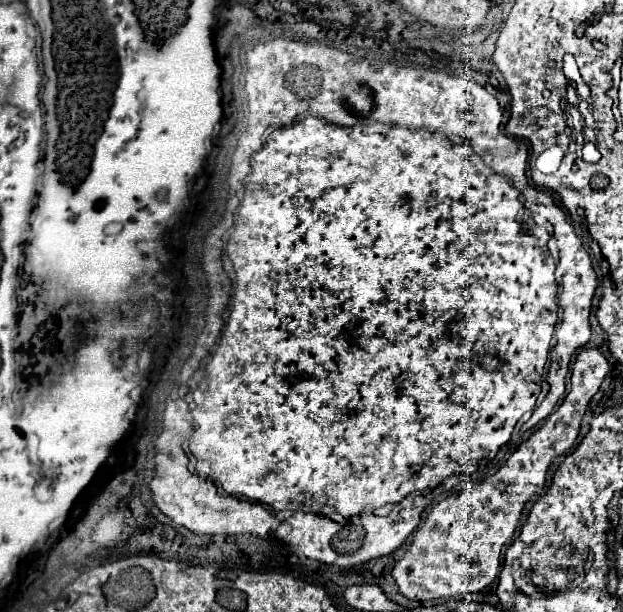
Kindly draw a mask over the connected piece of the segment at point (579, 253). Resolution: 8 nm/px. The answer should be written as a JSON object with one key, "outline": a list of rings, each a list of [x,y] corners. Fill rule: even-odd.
{"outline":[[[273,38],[273,40],[267,40],[267,42],[259,42],[259,44],[255,44],[253,48],[249,48],[245,56],[247,56],[247,58],[245,58],[245,62],[247,62],[245,90],[247,90],[247,96],[249,96],[249,123],[247,130],[245,130],[245,136],[239,140],[237,145],[228,179],[231,190],[232,187],[245,187],[245,192],[243,192],[243,200],[241,200],[241,206],[239,206],[239,212],[237,212],[237,220],[235,220],[233,232],[231,232],[231,236],[229,236],[229,240],[227,240],[227,244],[225,244],[225,254],[227,254],[227,258],[233,262],[233,268],[235,268],[235,276],[237,276],[237,278],[235,278],[235,282],[233,282],[233,292],[231,292],[231,302],[229,302],[229,314],[227,314],[227,320],[225,320],[225,328],[223,328],[223,332],[221,332],[219,346],[217,346],[215,354],[211,356],[211,360],[207,362],[201,382],[199,382],[197,388],[193,390],[195,410],[189,412],[187,402],[185,402],[183,398],[177,398],[177,400],[171,400],[171,398],[169,398],[169,400],[165,402],[165,410],[163,410],[163,430],[161,430],[161,434],[157,436],[157,442],[155,442],[155,470],[153,470],[153,478],[151,478],[151,482],[149,482],[149,488],[151,488],[151,494],[153,494],[153,502],[155,502],[155,506],[157,506],[165,516],[169,516],[175,524],[185,526],[187,530],[191,530],[191,532],[201,535],[219,534],[228,536],[249,532],[249,534],[261,536],[261,538],[263,538],[263,536],[269,534],[271,528],[275,528],[275,526],[279,524],[279,520],[277,520],[273,514],[269,514],[269,510],[267,510],[265,506],[271,506],[273,510],[301,510],[301,512],[297,512],[297,516],[291,516],[291,520],[289,520],[289,524],[291,524],[293,530],[291,530],[291,534],[287,536],[287,544],[289,544],[293,550],[297,550],[299,554],[307,556],[307,558],[313,558],[313,560],[319,560],[319,562],[331,562],[331,564],[349,568],[349,566],[357,566],[357,564],[363,564],[363,562],[367,562],[367,560],[373,560],[373,558],[391,554],[391,552],[393,552],[395,548],[399,548],[399,546],[405,542],[405,538],[415,530],[415,526],[417,526],[419,520],[421,520],[421,512],[425,510],[427,504],[431,504],[431,494],[411,494],[411,492],[431,490],[431,488],[435,488],[441,480],[445,480],[447,476],[449,477],[446,480],[450,480],[451,489],[455,484],[460,483],[466,478],[464,474],[471,476],[475,470],[483,468],[489,460],[495,458],[495,454],[499,452],[499,448],[501,448],[503,444],[509,442],[511,432],[513,432],[517,420],[519,420],[525,412],[529,412],[529,410],[535,408],[535,400],[537,400],[537,396],[539,396],[539,392],[541,392],[541,382],[543,382],[543,368],[545,368],[545,362],[550,364],[550,352],[551,366],[549,366],[549,378],[547,378],[547,380],[549,380],[551,390],[549,390],[549,394],[545,396],[545,400],[533,410],[531,418],[523,424],[523,430],[531,430],[533,426],[537,426],[539,422],[543,422],[543,420],[553,412],[557,400],[559,400],[561,394],[565,392],[565,376],[567,376],[567,370],[569,370],[569,362],[571,362],[573,352],[579,350],[579,348],[583,348],[583,346],[589,342],[589,338],[591,338],[589,314],[591,314],[591,300],[593,300],[593,266],[591,266],[591,258],[589,258],[587,250],[583,248],[581,240],[577,238],[573,226],[565,220],[565,214],[561,212],[561,208],[555,206],[551,194],[537,188],[535,189],[527,184],[528,180],[527,176],[525,176],[525,160],[527,160],[527,154],[529,154],[529,152],[527,152],[527,144],[523,144],[523,142],[519,142],[517,138],[513,138],[501,131],[501,118],[503,118],[503,112],[501,112],[501,108],[499,108],[497,98],[495,98],[493,94],[489,94],[483,86],[479,86],[475,80],[471,80],[471,78],[467,78],[467,76],[447,76],[447,74],[443,74],[443,72],[433,72],[433,70],[425,70],[425,68],[405,68],[405,66],[391,64],[391,62],[385,62],[385,64],[381,64],[381,66],[372,66],[371,60],[367,59],[367,57],[358,58],[353,54],[349,54],[349,52],[339,50],[339,48],[323,46],[323,44],[318,42],[297,42],[297,40],[289,40],[289,38]],[[347,82],[359,82],[359,84],[369,86],[369,90],[371,90],[371,94],[373,94],[373,108],[371,108],[369,116],[375,120],[375,124],[357,124],[357,114],[347,106],[345,94],[343,94],[343,88],[347,86]],[[555,324],[557,328],[557,344],[555,344],[555,333],[553,335],[553,332],[556,332]],[[187,438],[189,438],[189,452],[193,452],[193,460],[195,460],[195,468],[193,468],[195,474],[191,474],[191,472],[187,470],[187,462],[189,462],[189,458],[187,458],[185,452],[181,450],[181,442],[187,440]],[[215,484],[217,484],[225,494],[229,494],[229,496],[221,496],[221,494],[217,492]],[[233,496],[245,496],[247,500],[253,500],[253,502],[259,502],[259,504],[253,504],[253,502],[247,502],[247,500],[239,500],[239,498],[233,498]],[[385,504],[395,504],[393,510],[391,510],[387,516],[365,514],[365,512],[373,512],[373,510],[377,510],[377,508],[381,508],[381,506],[385,506]],[[329,512],[339,512],[343,518],[351,518],[351,516],[353,516],[353,518],[351,518],[351,520],[333,522],[333,520],[329,520],[329,518],[323,518],[323,516],[327,516]]]}

